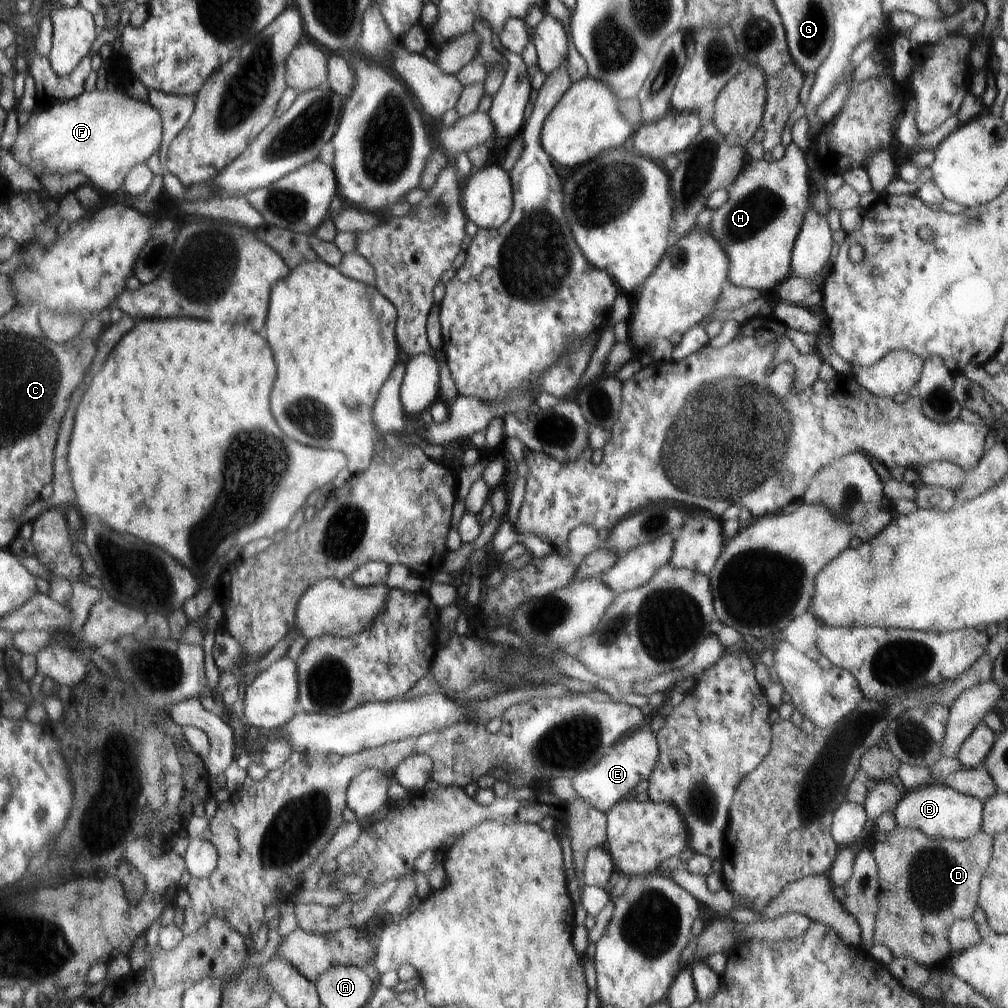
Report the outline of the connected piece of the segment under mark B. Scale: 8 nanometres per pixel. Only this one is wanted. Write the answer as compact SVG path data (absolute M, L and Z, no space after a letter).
M940 781L930 782L911 791L906 791L893 812L897 826L920 830L928 838L966 840L982 829L983 801L963 795Z

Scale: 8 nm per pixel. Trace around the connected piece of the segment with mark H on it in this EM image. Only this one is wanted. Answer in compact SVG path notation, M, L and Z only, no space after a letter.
M790 142L782 158L752 159L728 186L728 200L714 211L708 230L730 260L732 284L770 291L791 275L792 251L812 198L811 182L804 152Z

